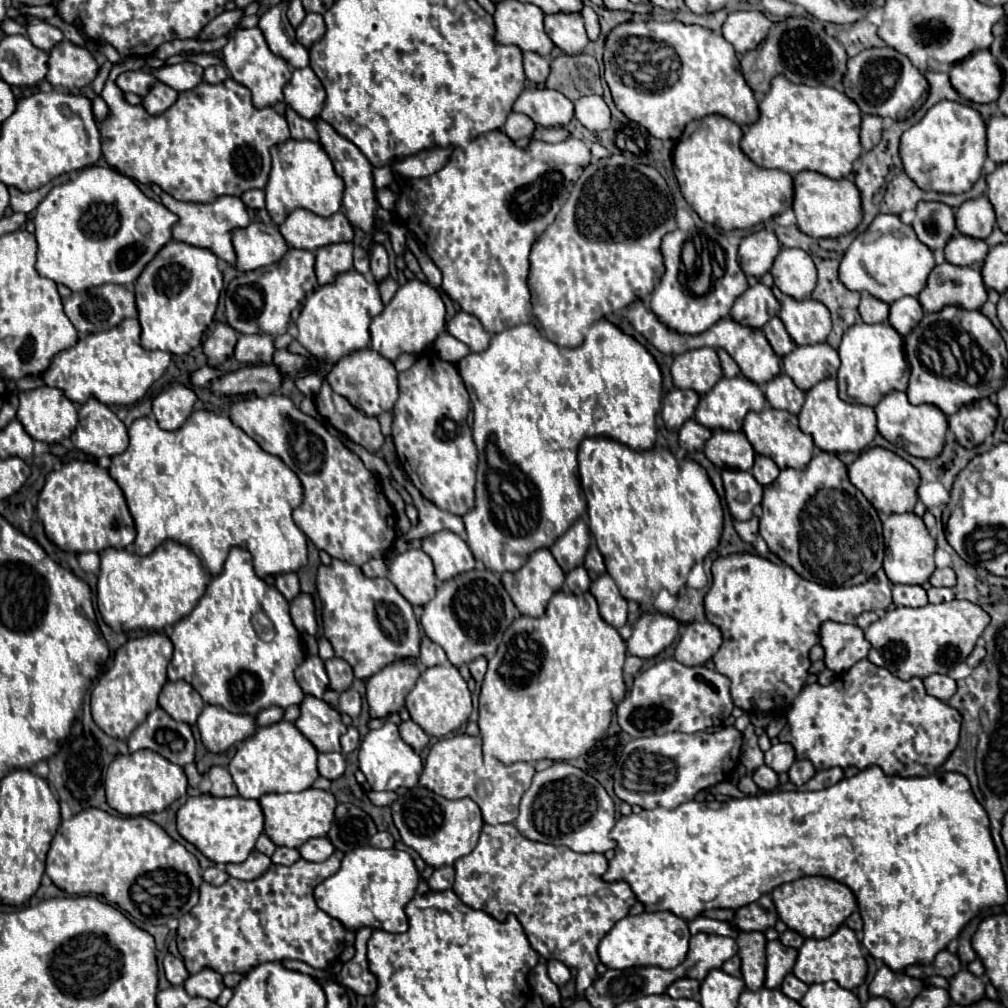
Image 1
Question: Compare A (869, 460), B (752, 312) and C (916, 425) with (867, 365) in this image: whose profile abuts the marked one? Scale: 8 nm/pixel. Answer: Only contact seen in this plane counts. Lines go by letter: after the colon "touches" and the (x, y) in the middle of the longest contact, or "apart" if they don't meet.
A: apart
B: apart
C: touches (884, 396)

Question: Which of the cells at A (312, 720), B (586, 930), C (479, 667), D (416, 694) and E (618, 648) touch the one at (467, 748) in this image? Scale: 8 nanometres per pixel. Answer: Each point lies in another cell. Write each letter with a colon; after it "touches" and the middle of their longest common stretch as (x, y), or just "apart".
A: apart
B: touches (498, 823)
C: apart
D: touches (447, 735)
E: touches (481, 745)

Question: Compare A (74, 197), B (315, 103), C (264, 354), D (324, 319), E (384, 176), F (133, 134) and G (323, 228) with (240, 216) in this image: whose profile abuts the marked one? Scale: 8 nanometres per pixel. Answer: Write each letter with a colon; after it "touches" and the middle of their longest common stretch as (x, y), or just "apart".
A: touches (173, 213)
B: apart
C: apart
D: apart
E: apart
F: touches (199, 202)
G: apart

